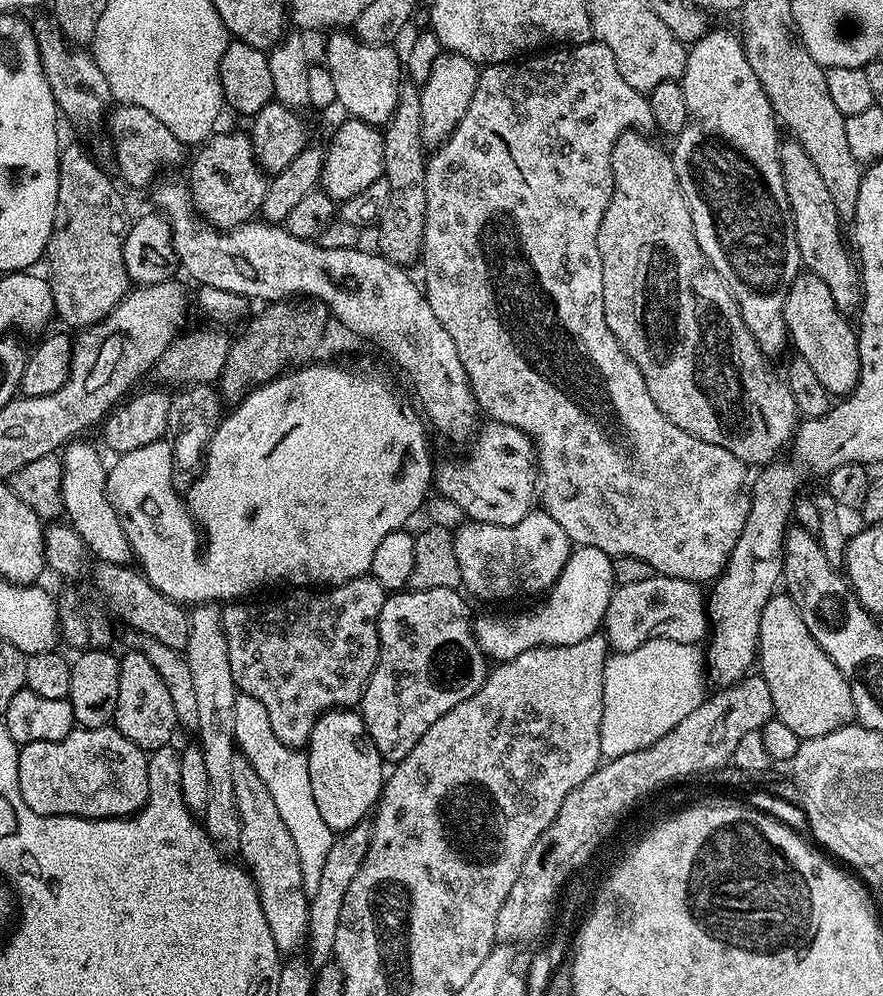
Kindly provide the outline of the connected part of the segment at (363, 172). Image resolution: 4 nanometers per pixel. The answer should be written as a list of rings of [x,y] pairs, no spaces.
[[[344,118],[336,128],[332,141],[326,144],[326,159],[320,175],[319,187],[337,202],[354,198],[366,186],[378,182],[384,176],[384,133],[377,125],[361,120]]]

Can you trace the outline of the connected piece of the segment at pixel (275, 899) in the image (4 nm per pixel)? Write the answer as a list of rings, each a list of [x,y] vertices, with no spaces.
[[[237,758],[234,762],[234,802],[240,815],[238,856],[243,867],[252,873],[252,879],[256,882],[266,922],[270,922],[270,934],[274,934],[274,942],[280,953],[299,953],[296,951],[299,948],[301,951],[308,939],[310,922],[310,894],[304,888],[302,862],[298,862],[294,838],[290,838],[290,830],[286,830],[282,814],[278,814],[278,805],[274,803],[270,790],[266,790],[266,782],[258,778],[254,766],[243,758]]]

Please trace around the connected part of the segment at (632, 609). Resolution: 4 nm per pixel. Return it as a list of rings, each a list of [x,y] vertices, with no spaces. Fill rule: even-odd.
[[[659,574],[646,578],[646,582],[634,582],[631,586],[619,585],[612,593],[602,625],[602,635],[608,639],[609,649],[616,654],[629,652],[651,640],[673,640],[683,644],[699,645],[710,632],[710,612],[706,607],[706,592],[700,588],[703,587],[695,580],[670,578]]]

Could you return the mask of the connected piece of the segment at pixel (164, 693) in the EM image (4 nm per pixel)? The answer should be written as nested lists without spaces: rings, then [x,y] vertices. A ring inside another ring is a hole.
[[[125,651],[120,656],[120,673],[118,674],[118,706],[114,717],[114,727],[123,736],[130,738],[134,746],[143,748],[151,754],[157,748],[167,748],[173,743],[172,735],[178,732],[174,702],[170,702],[170,690],[162,682],[162,674],[154,670],[150,658],[141,652]]]

